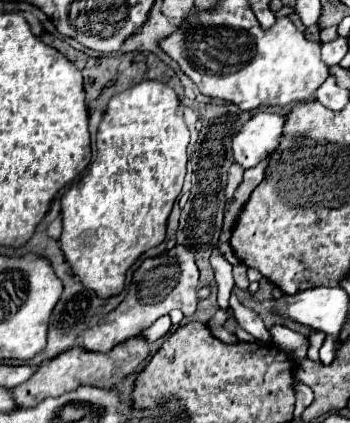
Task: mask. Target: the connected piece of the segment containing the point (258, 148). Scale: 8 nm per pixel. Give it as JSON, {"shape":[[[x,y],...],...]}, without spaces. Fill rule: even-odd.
{"shape":[[[269,112],[255,114],[233,138],[235,162],[241,164],[245,170],[257,166],[275,150],[275,146],[279,146],[283,126],[285,116],[281,114],[269,114]]]}

